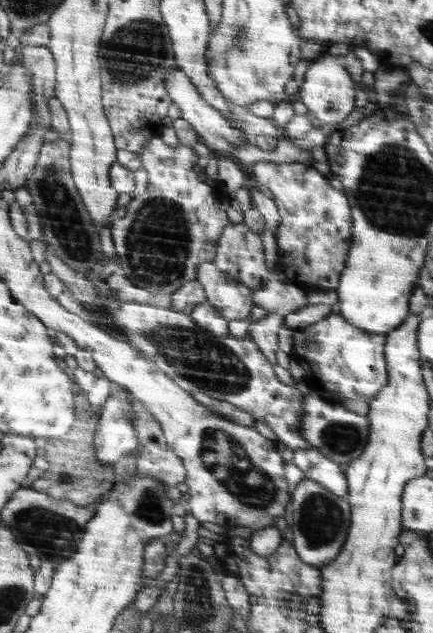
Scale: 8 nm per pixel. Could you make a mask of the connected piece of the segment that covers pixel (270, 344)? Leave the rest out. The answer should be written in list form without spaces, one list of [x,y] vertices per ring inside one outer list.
[[[267,312],[258,322],[253,322],[248,327],[248,337],[253,340],[261,352],[268,357],[271,363],[276,363],[275,352],[277,345],[277,333],[283,323],[284,316],[279,313]]]

